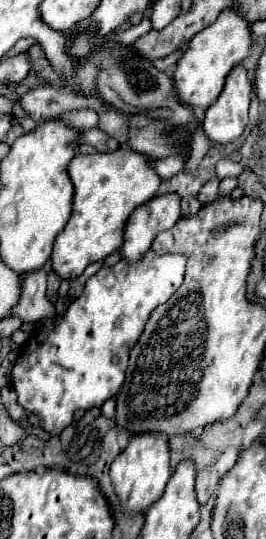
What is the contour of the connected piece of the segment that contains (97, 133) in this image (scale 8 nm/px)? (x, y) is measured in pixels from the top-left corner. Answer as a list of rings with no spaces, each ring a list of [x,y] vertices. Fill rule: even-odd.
[[[84,130],[84,134],[80,137],[80,144],[92,144],[98,152],[110,152],[110,150],[116,150],[120,144],[114,140],[114,138],[108,138],[104,136],[102,130]]]

